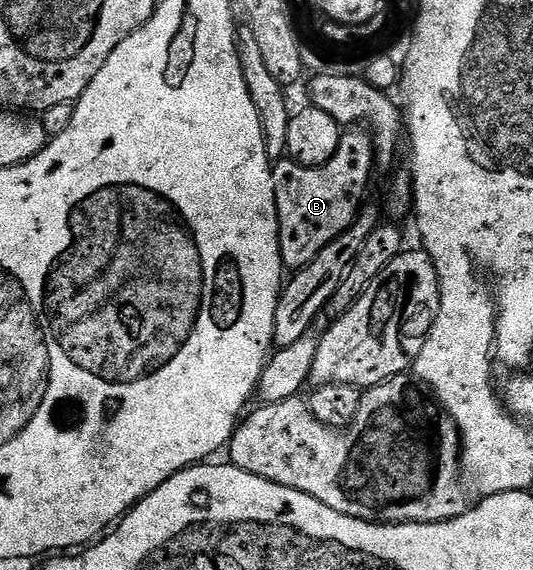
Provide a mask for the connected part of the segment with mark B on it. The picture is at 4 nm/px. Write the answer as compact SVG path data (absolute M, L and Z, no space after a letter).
M350 128L336 148L336 156L323 166L301 166L289 160L278 160L272 166L274 195L278 205L278 239L283 267L297 272L309 264L336 236L354 223L358 211L367 201L370 173L376 170L374 140L366 128Z

